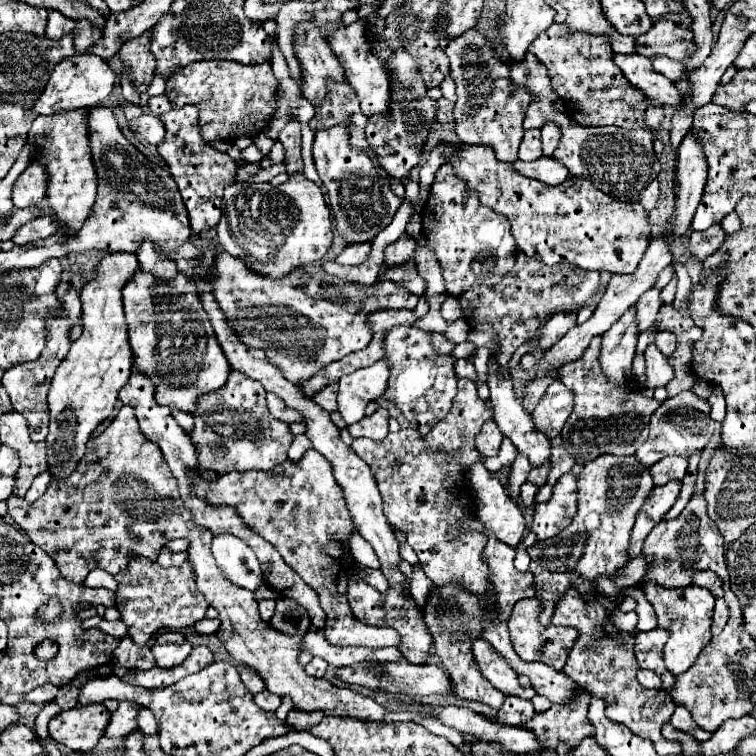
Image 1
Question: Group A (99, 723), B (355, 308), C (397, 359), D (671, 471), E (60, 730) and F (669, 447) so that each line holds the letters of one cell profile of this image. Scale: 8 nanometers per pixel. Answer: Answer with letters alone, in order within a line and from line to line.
A E
B
C
D
F

